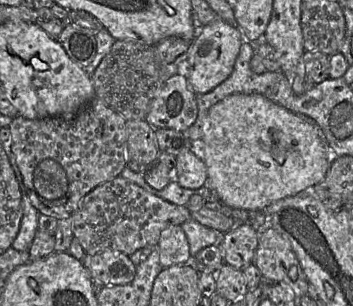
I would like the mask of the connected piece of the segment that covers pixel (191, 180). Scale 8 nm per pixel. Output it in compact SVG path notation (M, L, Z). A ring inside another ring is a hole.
M193 151L176 156L176 181L187 189L199 189L208 183L208 170L204 161Z

